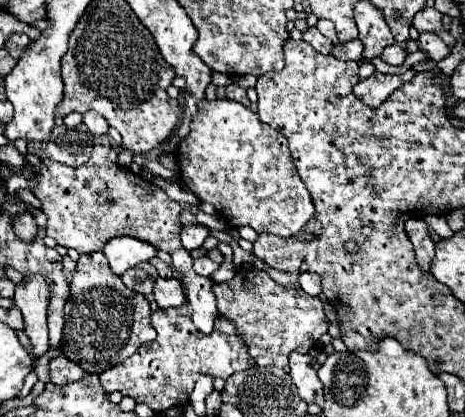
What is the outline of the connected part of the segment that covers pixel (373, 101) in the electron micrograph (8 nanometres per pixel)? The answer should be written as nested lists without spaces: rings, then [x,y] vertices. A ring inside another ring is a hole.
[[[410,69],[406,75],[402,75],[402,77],[398,77],[398,75],[374,73],[372,77],[360,81],[360,83],[356,85],[354,93],[356,93],[356,97],[358,97],[364,105],[376,109],[376,107],[380,107],[380,105],[384,103],[384,99],[390,97],[392,91],[396,91],[400,85],[404,85],[404,83],[410,81],[412,77],[414,77],[414,71],[412,71],[412,69]]]

